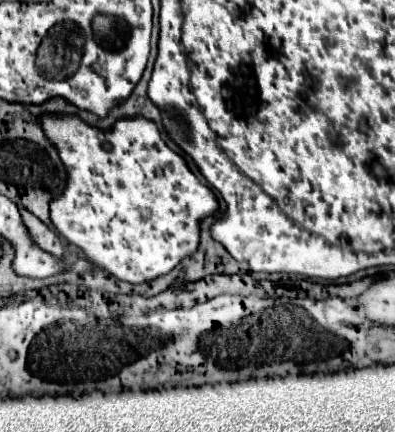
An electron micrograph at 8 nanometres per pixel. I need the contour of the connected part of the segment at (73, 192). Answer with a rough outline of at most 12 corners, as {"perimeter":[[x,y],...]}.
{"perimeter":[[143,117],[41,125],[51,221],[121,281],[197,249],[213,191]]}

